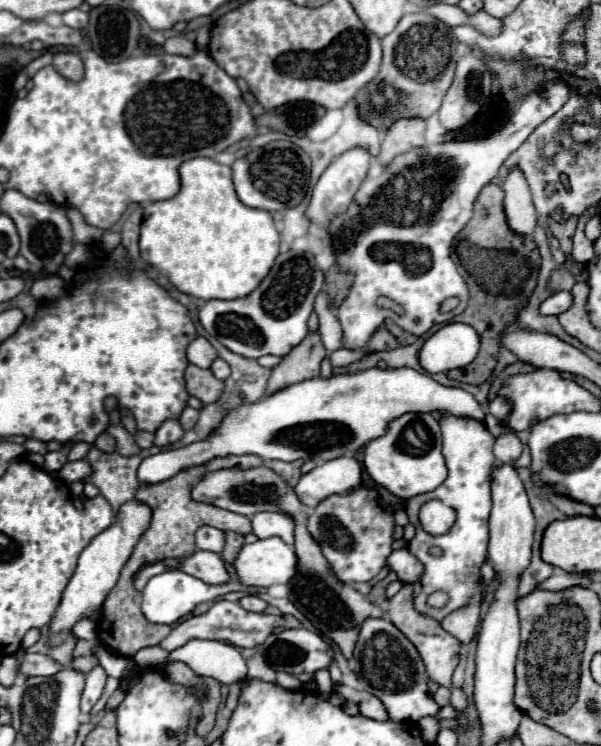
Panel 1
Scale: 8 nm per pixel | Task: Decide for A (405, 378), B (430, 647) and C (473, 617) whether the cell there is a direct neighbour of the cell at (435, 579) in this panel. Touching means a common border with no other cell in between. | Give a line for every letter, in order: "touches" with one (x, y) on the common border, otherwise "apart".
A: touches (464, 417)
B: touches (424, 613)
C: touches (460, 607)

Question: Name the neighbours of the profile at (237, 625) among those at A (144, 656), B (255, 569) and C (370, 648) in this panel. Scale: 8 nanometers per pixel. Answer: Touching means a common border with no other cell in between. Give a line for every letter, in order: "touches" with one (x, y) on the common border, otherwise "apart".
A: touches (163, 648)
B: apart
C: apart

